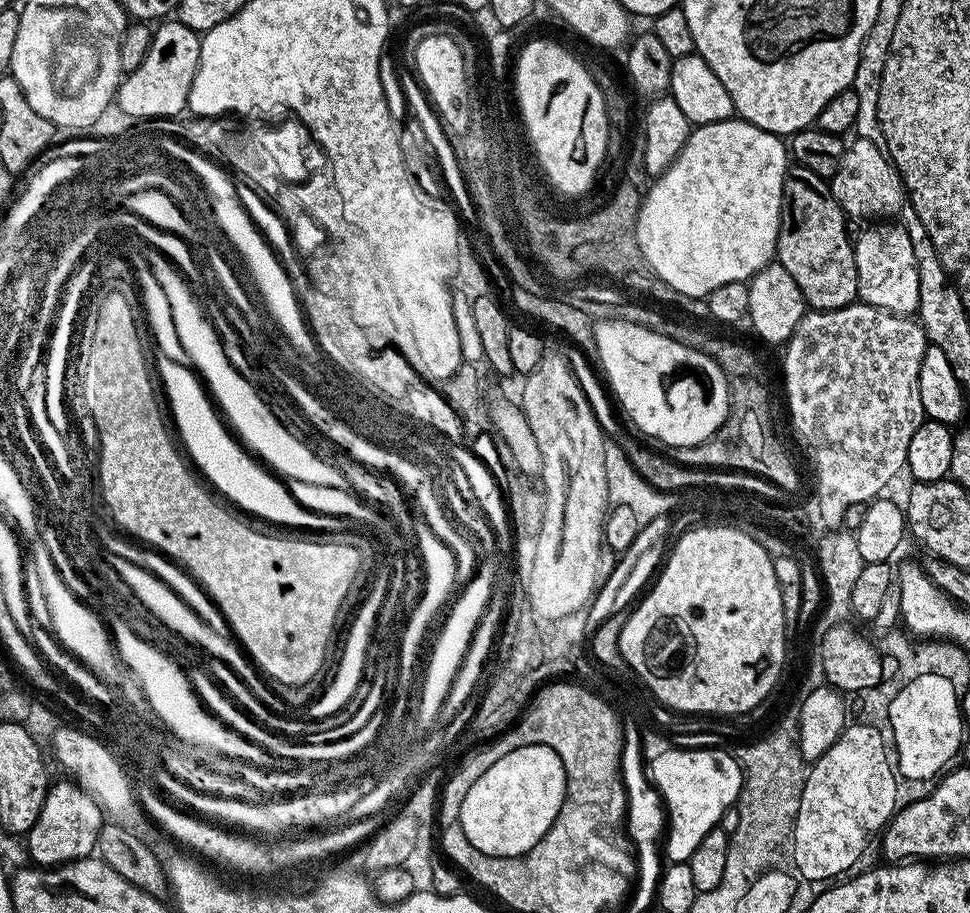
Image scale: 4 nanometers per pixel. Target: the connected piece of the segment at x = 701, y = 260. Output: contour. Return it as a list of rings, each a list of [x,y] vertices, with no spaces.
[[[733,118],[714,122],[713,124],[701,124],[693,127],[688,136],[686,146],[678,154],[676,161],[664,171],[661,176],[655,177],[651,181],[652,189],[646,192],[641,199],[639,209],[634,217],[634,232],[636,228],[636,244],[639,255],[646,258],[646,262],[678,294],[686,294],[697,298],[707,298],[718,286],[726,286],[730,282],[745,282],[752,279],[758,270],[762,270],[766,265],[773,263],[776,256],[776,243],[780,237],[780,215],[782,214],[782,194],[784,193],[784,176],[788,173],[790,167],[790,152],[786,147],[785,141],[772,132],[762,130],[750,122]]]

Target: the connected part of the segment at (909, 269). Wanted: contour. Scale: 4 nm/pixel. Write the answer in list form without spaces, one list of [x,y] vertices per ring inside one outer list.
[[[876,222],[860,237],[855,237],[856,277],[858,296],[866,304],[900,315],[915,315],[919,311],[918,266],[914,258],[914,246],[910,246],[910,234],[899,222]]]

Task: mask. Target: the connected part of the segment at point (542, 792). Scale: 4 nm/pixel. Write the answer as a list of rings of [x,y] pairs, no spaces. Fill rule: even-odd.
[[[541,744],[510,750],[466,790],[458,823],[466,838],[487,856],[521,856],[550,830],[562,810],[566,770],[562,758]]]

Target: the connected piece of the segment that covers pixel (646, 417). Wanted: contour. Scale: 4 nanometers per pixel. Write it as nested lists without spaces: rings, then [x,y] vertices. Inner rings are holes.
[[[601,320],[594,331],[595,355],[600,356],[607,387],[614,396],[616,391],[619,407],[628,411],[645,437],[653,436],[669,449],[685,448],[706,442],[724,425],[730,407],[730,380],[714,358],[629,320]]]

